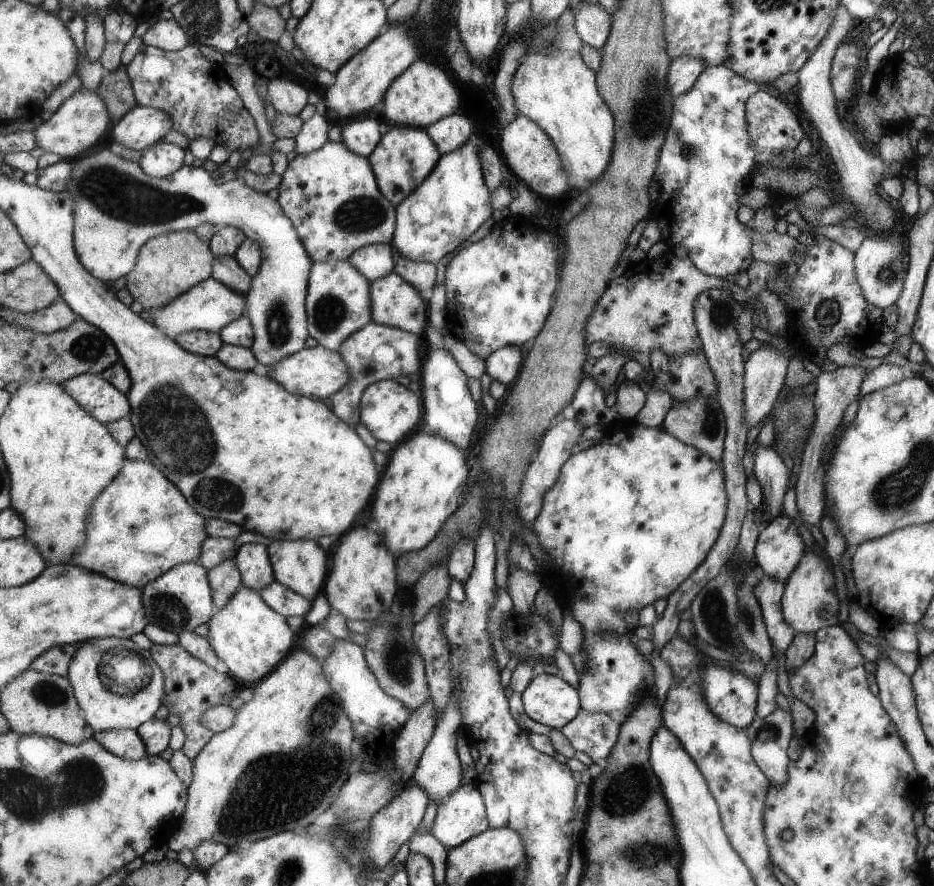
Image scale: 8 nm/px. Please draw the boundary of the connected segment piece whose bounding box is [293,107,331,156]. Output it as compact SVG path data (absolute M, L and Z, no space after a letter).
M321 107L315 111L311 118L303 121L297 136L294 138L295 150L297 155L309 154L319 150L327 142L327 131L331 127L331 122Z

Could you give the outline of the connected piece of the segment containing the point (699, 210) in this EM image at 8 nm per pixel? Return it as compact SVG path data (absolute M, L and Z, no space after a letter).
M725 66L705 67L687 92L672 97L670 128L656 160L655 176L659 182L660 193L655 204L658 212L652 220L659 229L659 238L670 247L685 248L687 258L692 260L702 273L715 278L722 279L745 271L751 264L751 232L749 228L743 228L743 224L737 220L735 200L743 192L743 178L749 174L751 166L756 164L756 145L750 135L746 104L749 96L759 90L761 86L757 82L745 80L743 76L737 76Z

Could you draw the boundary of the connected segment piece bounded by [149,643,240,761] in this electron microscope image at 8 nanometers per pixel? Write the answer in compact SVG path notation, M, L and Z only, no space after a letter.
M153 643L149 651L156 663L160 665L161 672L164 673L163 704L169 715L179 717L180 721L177 726L185 734L185 741L180 748L181 752L192 761L213 736L213 732L205 728L202 723L201 715L207 708L229 705L236 691L240 689L240 685L229 673L217 672L216 669L209 668L203 661L193 658L178 643L171 646Z

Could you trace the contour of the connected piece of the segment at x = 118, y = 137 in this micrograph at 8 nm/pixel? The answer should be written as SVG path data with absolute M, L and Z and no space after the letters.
M135 105L112 127L112 138L125 148L142 150L161 140L172 128L169 114L163 110Z

